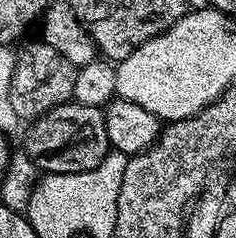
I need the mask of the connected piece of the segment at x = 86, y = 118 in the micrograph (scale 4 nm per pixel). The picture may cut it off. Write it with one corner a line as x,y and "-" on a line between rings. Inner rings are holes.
76,102
60,104
38,116
25,132
25,148
30,160
42,173
71,174
99,167
111,151
107,138
105,113
95,106

